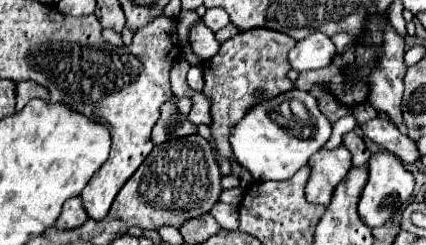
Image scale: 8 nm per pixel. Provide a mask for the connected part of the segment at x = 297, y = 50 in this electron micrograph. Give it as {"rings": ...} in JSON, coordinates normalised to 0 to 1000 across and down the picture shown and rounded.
{"rings":[[[732,135],[695,176],[695,192],[676,216],[676,249],[695,290],[732,290],[765,273],[784,224],[789,192],[779,159],[761,135]]]}

